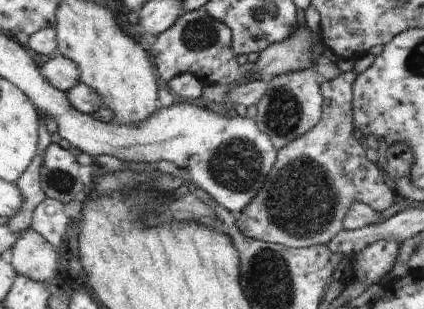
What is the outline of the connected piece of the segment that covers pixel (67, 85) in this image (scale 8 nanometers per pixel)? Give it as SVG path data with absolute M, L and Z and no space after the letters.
M52 56L41 66L43 78L56 89L66 93L80 80L80 70L76 62L66 56Z

